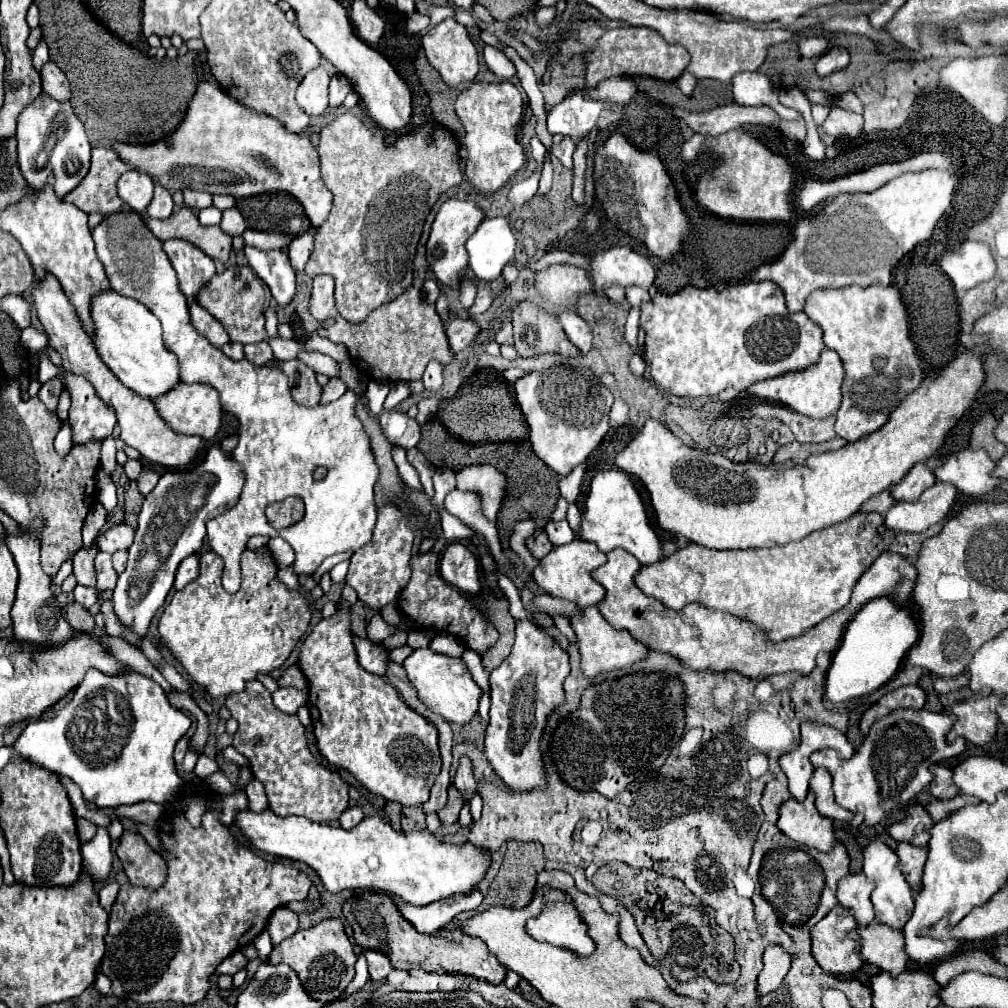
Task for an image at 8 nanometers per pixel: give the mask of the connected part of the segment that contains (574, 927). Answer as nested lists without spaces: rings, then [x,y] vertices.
[[[548,886],[548,890],[542,890],[542,912],[534,918],[530,918],[524,926],[524,930],[538,942],[548,942],[552,946],[564,948],[576,956],[590,956],[596,950],[594,940],[588,936],[588,926],[584,924],[584,920],[580,918],[580,914],[576,912],[576,906],[572,902],[572,898],[558,890]]]

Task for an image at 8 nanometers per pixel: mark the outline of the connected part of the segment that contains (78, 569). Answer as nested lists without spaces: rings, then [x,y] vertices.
[[[98,538],[94,540],[94,544],[90,548],[80,548],[74,554],[72,560],[72,574],[76,576],[76,582],[82,586],[96,586],[96,572],[94,572],[94,558],[100,552],[98,550]]]

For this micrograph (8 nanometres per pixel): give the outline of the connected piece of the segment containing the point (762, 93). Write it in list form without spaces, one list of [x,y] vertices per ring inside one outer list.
[[[742,72],[732,80],[734,86],[734,102],[756,106],[756,104],[768,104],[772,106],[784,120],[798,120],[802,114],[798,110],[786,108],[778,102],[778,90],[770,84],[770,80],[760,72]]]

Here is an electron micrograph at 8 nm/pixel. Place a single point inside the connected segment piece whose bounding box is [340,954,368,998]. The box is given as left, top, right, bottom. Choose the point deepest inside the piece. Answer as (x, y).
(361, 976)

